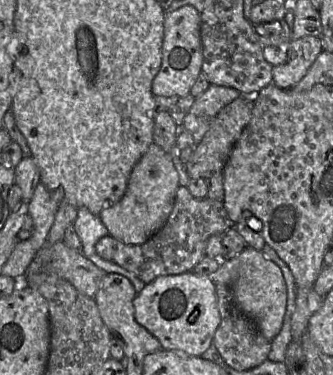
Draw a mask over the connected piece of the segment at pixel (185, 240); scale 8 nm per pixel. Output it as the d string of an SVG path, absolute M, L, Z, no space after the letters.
M179 186L166 224L148 241L142 245L126 245L108 235L96 243L95 250L102 259L128 270L147 285L160 276L192 272L193 268L207 257L208 239L234 227L235 223L229 218L223 201L207 197L194 198L187 186Z

